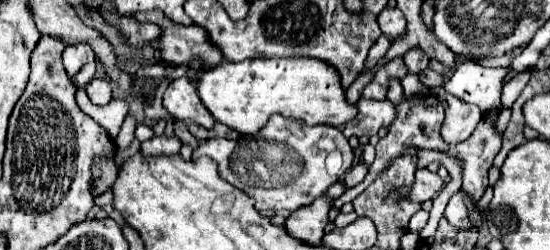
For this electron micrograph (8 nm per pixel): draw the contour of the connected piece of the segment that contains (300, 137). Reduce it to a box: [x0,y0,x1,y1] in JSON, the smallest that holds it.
[192,114,354,210]

